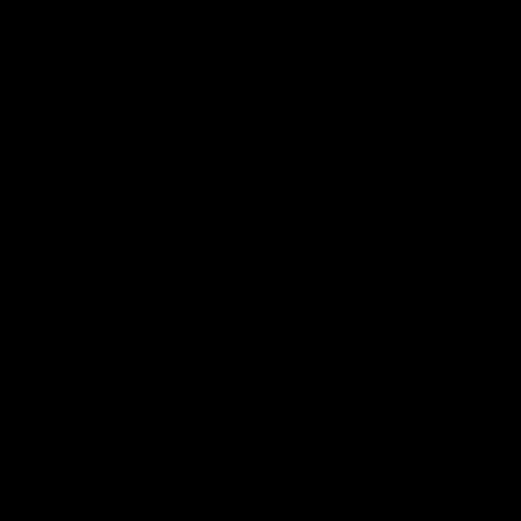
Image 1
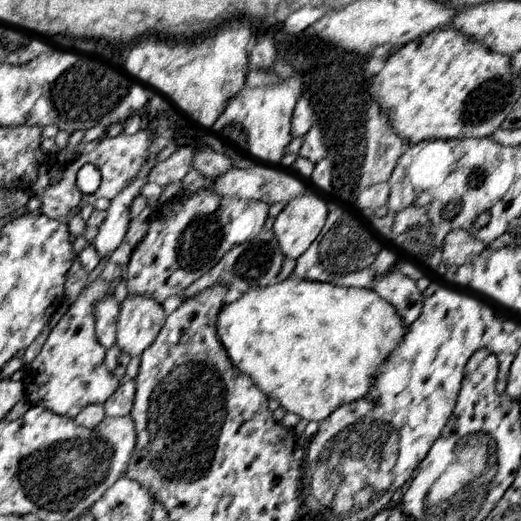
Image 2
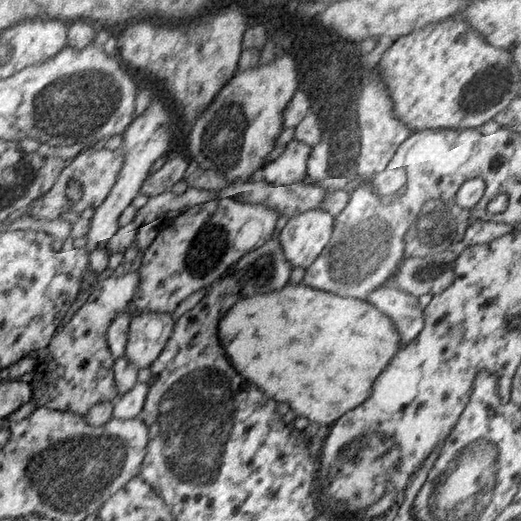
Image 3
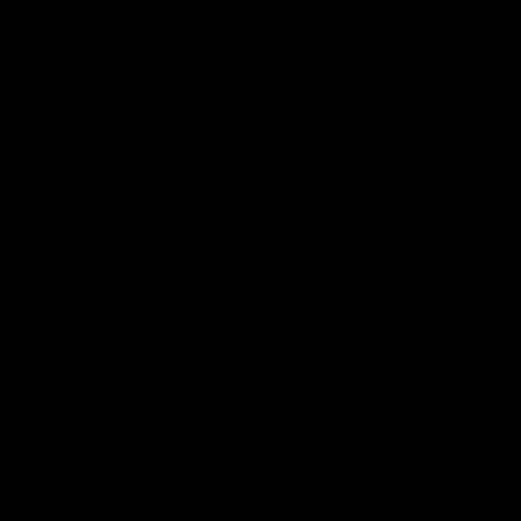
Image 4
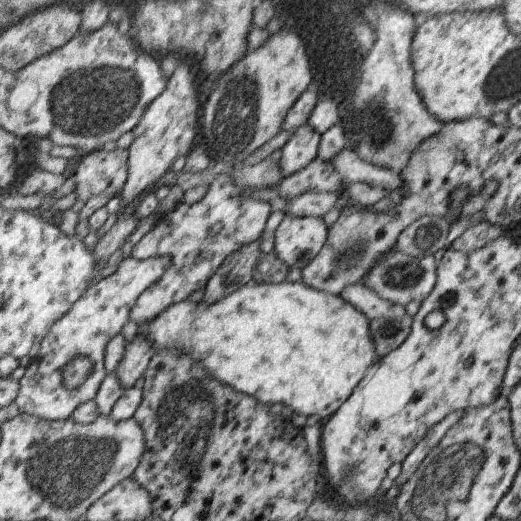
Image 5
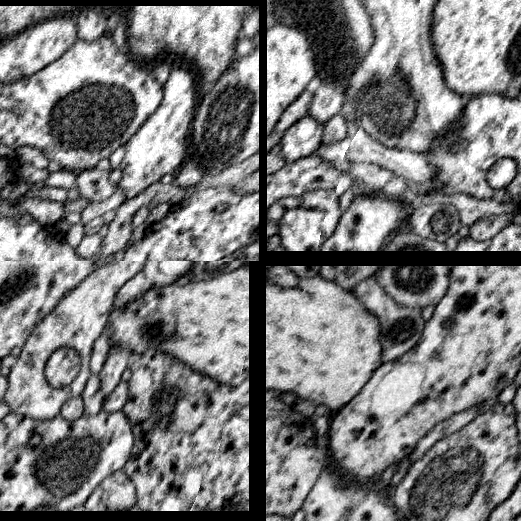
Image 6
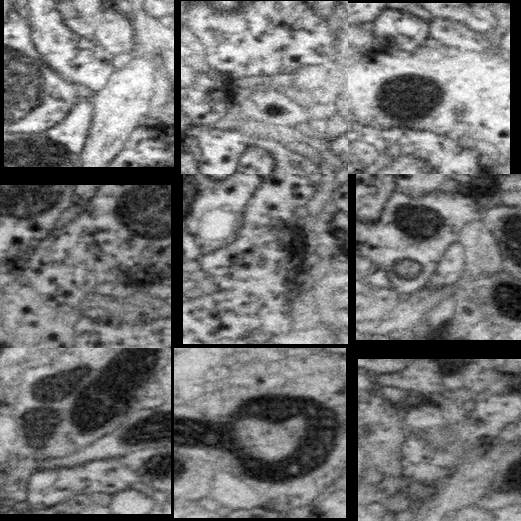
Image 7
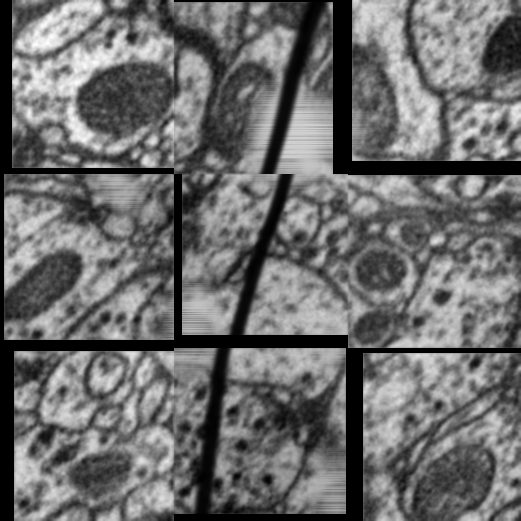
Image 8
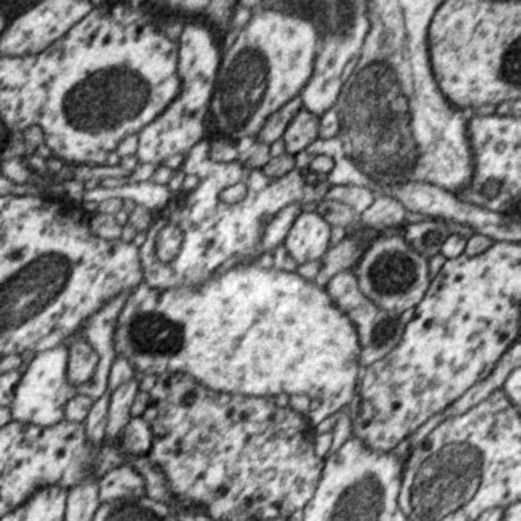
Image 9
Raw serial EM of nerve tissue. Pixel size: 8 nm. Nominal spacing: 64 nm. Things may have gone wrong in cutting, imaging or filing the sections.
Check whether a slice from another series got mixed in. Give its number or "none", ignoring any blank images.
7

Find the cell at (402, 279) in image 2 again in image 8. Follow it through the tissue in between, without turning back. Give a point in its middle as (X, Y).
(369, 326)

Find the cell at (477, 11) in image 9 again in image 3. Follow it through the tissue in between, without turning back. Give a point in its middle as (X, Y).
(443, 76)

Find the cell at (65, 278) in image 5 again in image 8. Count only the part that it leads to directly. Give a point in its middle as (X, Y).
(39, 265)

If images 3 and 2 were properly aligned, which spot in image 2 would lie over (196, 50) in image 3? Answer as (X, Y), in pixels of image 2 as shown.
(202, 59)

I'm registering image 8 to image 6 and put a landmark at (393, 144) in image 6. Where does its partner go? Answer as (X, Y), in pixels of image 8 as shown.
(367, 146)

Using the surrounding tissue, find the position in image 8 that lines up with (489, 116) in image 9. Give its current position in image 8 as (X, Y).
(476, 97)

